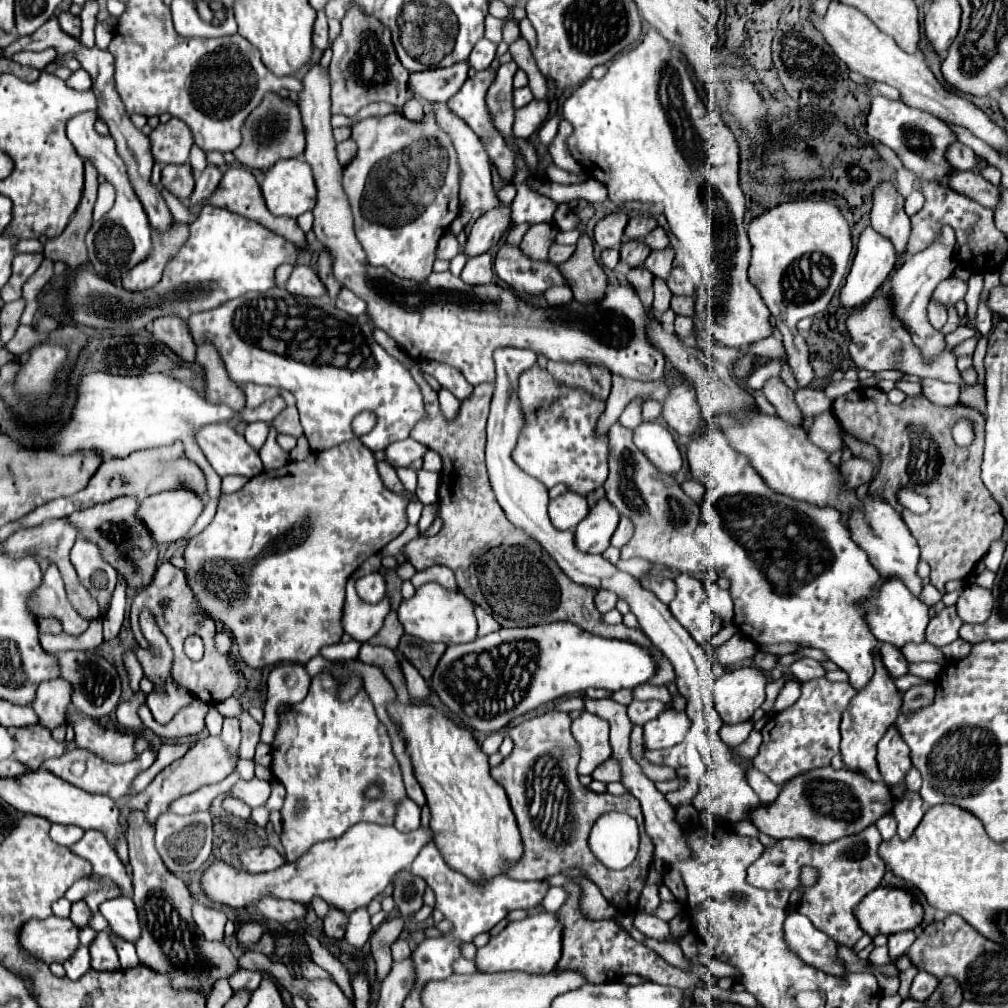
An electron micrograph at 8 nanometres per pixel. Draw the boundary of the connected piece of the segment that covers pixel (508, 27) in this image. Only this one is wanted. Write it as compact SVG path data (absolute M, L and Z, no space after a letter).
M508 18L504 20L504 26L502 26L502 36L504 36L504 42L514 42L518 38L518 22L514 18Z

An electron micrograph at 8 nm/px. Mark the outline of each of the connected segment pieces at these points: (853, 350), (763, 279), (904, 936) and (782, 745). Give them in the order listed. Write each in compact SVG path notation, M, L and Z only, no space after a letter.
M880 292L876 296L872 296L862 308L856 308L854 312L848 314L846 318L846 330L850 334L850 358L856 364L856 368L866 368L872 372L880 372L880 370L892 370L898 368L906 374L914 374L918 378L938 378L942 382L954 382L962 388L960 394L960 404L972 406L976 410L980 410L982 414L986 412L986 400L984 400L984 386L976 384L976 386L968 386L964 382L964 378L960 376L958 368L956 368L956 356L948 350L944 352L936 362L932 364L924 364L922 356L918 354L920 350L912 344L908 330L902 326L902 322L898 322L894 318L894 310L892 310L892 300L888 292Z
M798 200L770 208L748 224L752 258L748 268L754 284L784 336L788 364L800 388L814 382L814 370L808 362L808 346L796 330L796 322L826 310L834 292L842 286L852 258L852 236L840 210L824 200Z
M908 930L908 932L898 932L898 934L890 934L888 936L888 950L890 950L890 956L896 958L900 954L904 954L910 944L916 940L916 930Z
M826 678L802 684L802 696L784 712L772 714L762 732L762 746L754 758L754 768L764 772L774 784L782 786L786 780L808 772L812 768L830 766L834 754L840 752L840 716L856 690L850 682L830 682Z

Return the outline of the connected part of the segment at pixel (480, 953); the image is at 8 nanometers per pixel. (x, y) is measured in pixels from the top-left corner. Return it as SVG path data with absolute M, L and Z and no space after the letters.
M542 912L528 916L522 922L510 922L498 936L492 936L490 942L476 950L476 970L478 972L528 972L540 974L540 970L554 970L562 952L562 926L552 912Z

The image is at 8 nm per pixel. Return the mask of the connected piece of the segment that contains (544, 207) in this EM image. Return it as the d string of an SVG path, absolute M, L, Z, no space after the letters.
M516 154L516 176L514 177L514 186L517 194L514 202L510 204L512 210L512 222L518 226L522 222L530 222L530 224L538 224L538 222L552 222L556 204L552 200L548 200L546 196L540 196L532 189L524 184L528 177L526 165L522 156Z

